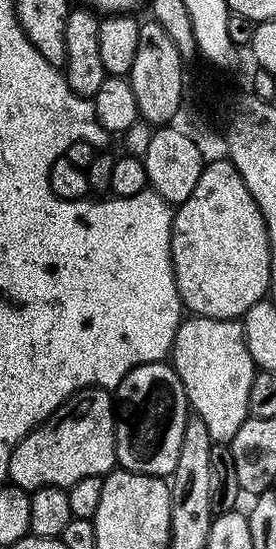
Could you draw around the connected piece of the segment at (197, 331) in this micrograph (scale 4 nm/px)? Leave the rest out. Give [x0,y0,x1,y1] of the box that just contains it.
[171,316,255,444]

